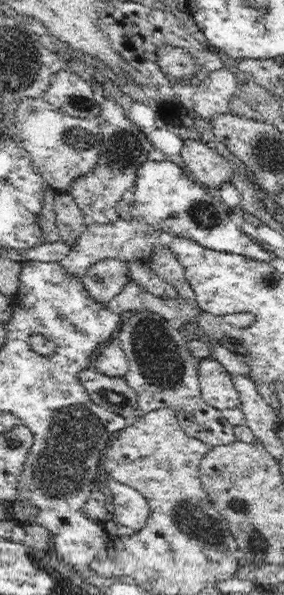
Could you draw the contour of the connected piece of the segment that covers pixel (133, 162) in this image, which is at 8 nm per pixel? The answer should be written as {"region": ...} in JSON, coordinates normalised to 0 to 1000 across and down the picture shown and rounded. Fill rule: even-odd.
{"region":[[[366,163],[349,178],[352,190],[342,198],[366,237],[349,277],[303,297],[282,299],[250,318],[246,326],[282,356],[313,373],[352,380],[401,382],[419,370],[405,341],[415,341],[423,331],[447,328],[458,316],[472,313],[482,281],[518,269],[521,255],[542,247],[514,224],[500,220],[500,213],[444,195],[437,182],[415,170]]]}

